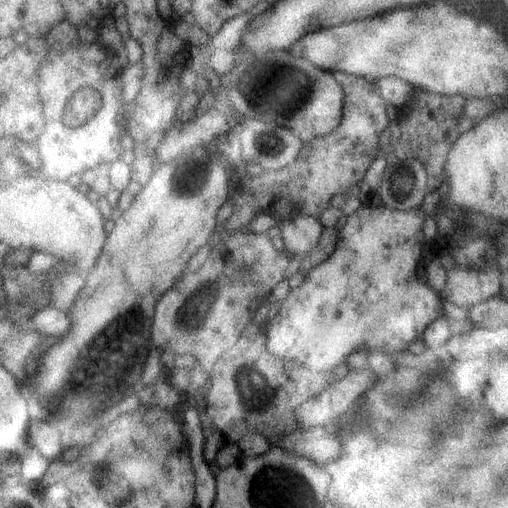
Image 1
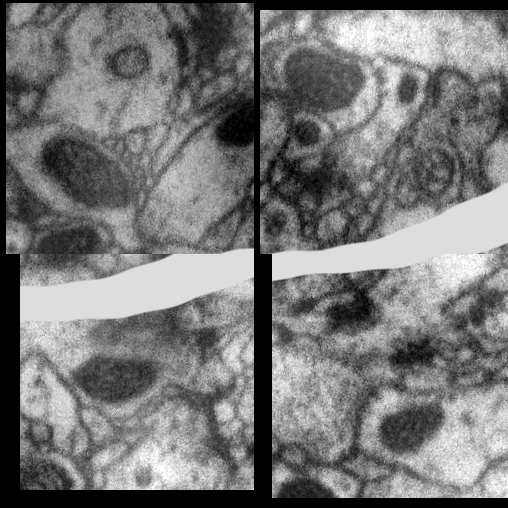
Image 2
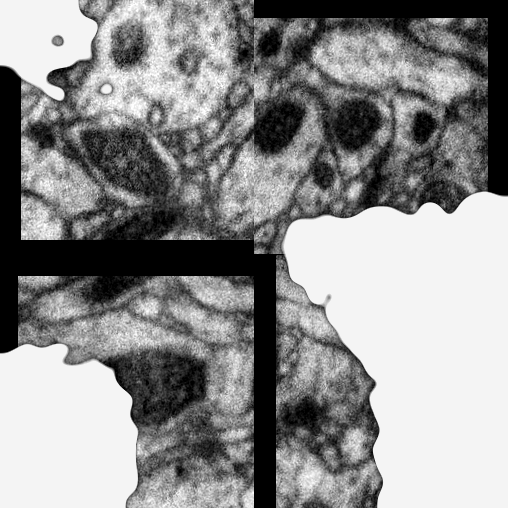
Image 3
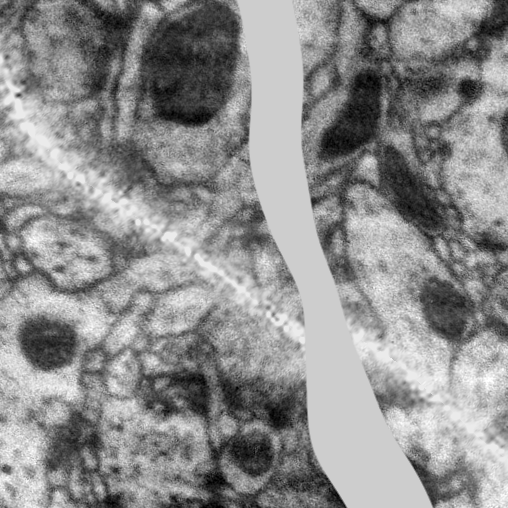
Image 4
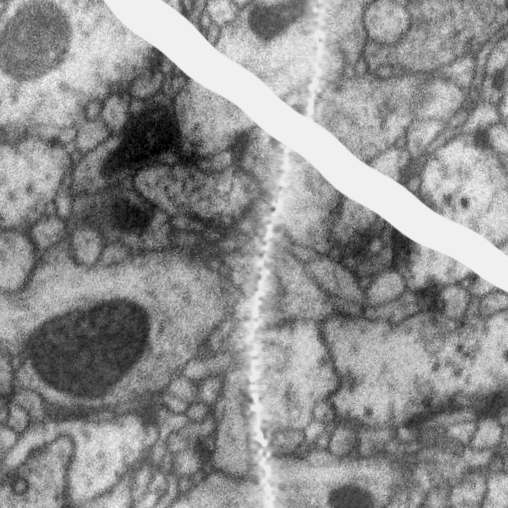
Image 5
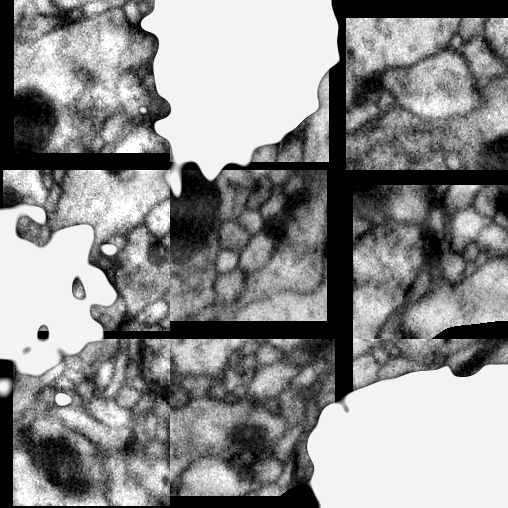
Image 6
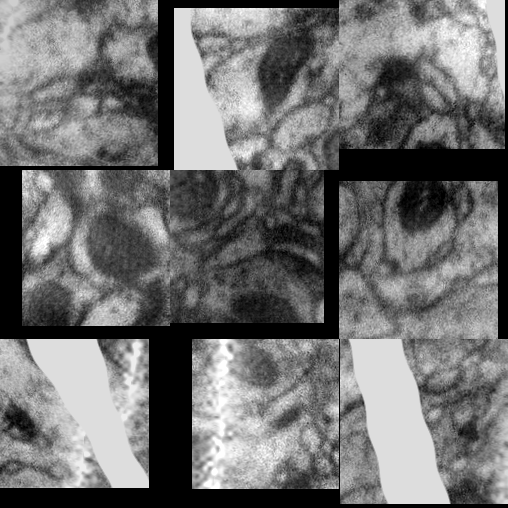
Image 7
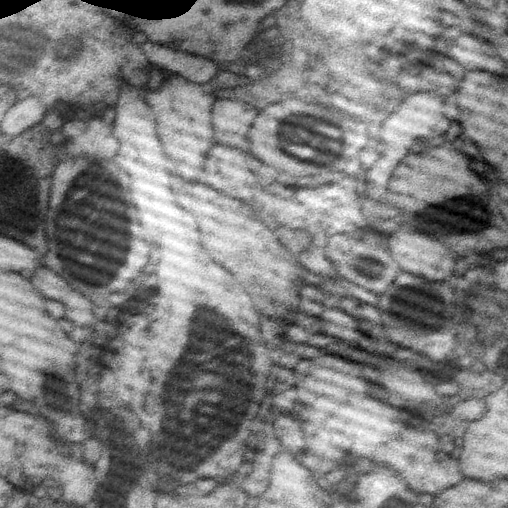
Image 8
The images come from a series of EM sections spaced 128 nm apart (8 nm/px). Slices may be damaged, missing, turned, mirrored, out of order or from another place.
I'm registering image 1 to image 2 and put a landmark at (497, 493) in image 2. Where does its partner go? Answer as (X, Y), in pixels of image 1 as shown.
(471, 468)

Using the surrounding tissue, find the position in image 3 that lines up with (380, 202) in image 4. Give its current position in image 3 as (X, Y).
(247, 166)

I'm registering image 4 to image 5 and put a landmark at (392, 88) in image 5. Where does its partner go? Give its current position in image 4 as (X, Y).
(280, 425)

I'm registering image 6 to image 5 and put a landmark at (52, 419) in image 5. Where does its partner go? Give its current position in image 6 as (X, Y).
(307, 201)

